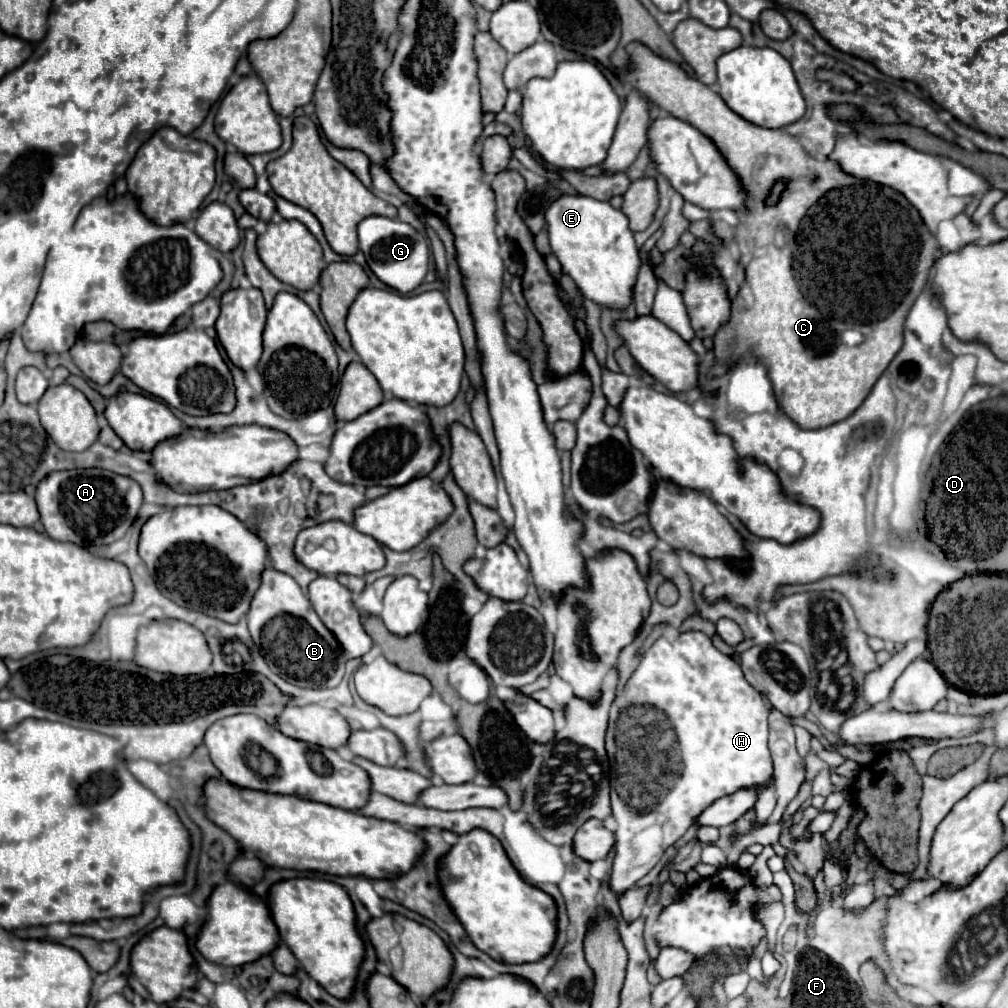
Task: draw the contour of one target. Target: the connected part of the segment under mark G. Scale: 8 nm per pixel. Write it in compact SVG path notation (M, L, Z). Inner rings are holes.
M368 216L358 224L358 240L360 250L366 256L368 268L376 274L378 280L388 284L390 288L408 294L418 288L428 272L428 244L426 238L416 232L410 224L400 222L398 218L386 216Z

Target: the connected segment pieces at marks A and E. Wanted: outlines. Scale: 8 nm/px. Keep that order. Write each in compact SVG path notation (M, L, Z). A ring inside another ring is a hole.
M100 468L50 472L36 486L34 498L46 534L78 546L108 546L120 540L142 506L142 490L132 478Z
M562 194L548 204L544 220L544 228L550 236L550 250L582 296L600 306L626 308L632 302L632 288L640 268L638 248L626 216L608 202L580 194Z

